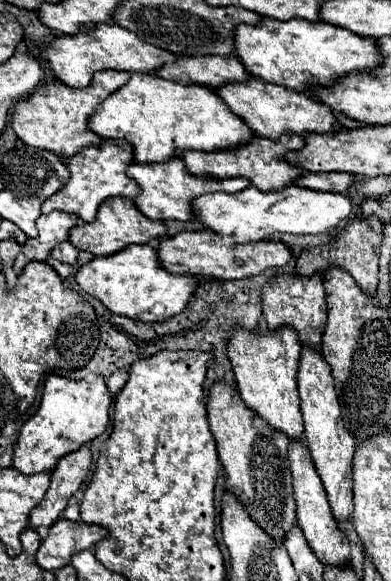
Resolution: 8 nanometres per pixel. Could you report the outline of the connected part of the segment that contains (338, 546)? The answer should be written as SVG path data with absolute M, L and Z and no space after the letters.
M291 440L289 466L291 466L291 474L293 474L293 494L295 494L295 502L297 502L297 524L301 526L311 550L317 554L317 558L323 564L347 564L349 562L349 540L339 530L337 520L333 518L321 478L315 470L313 458L303 440Z

